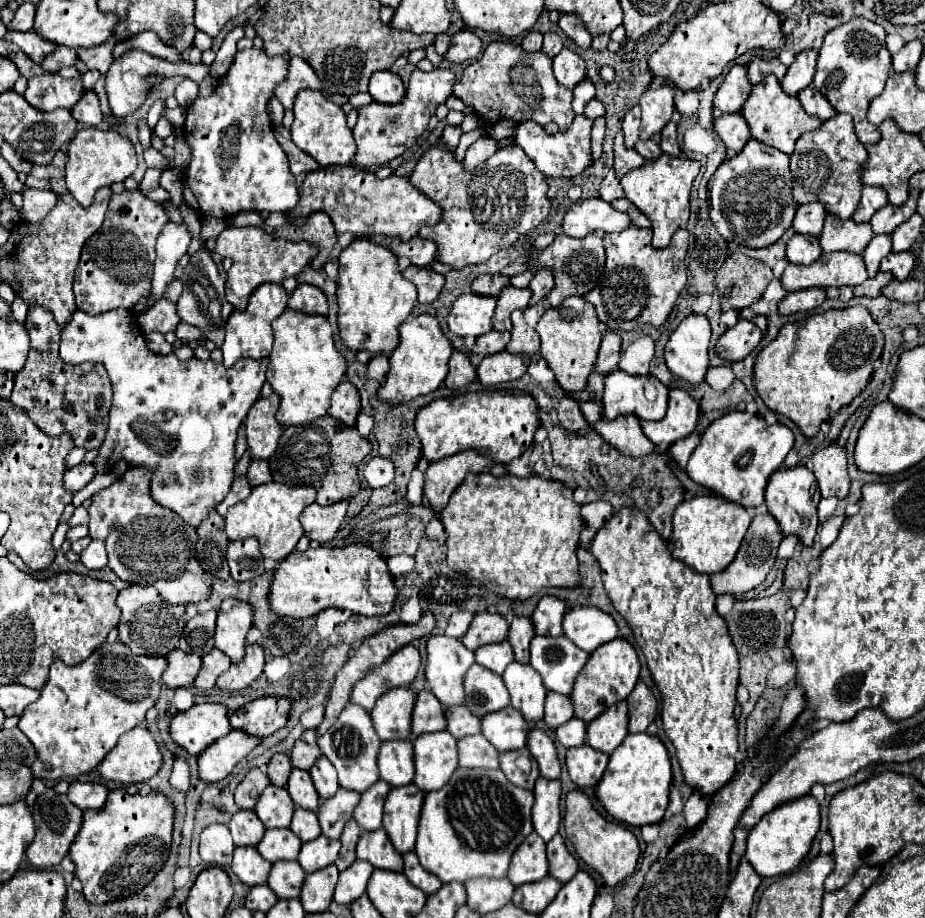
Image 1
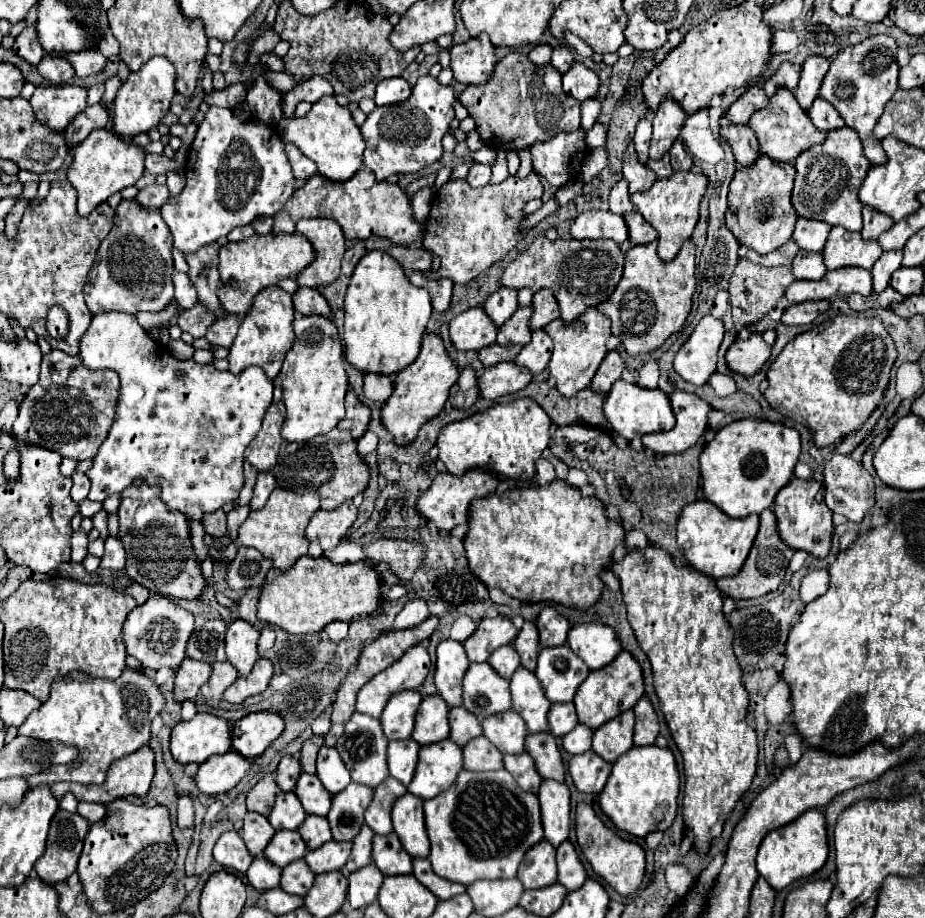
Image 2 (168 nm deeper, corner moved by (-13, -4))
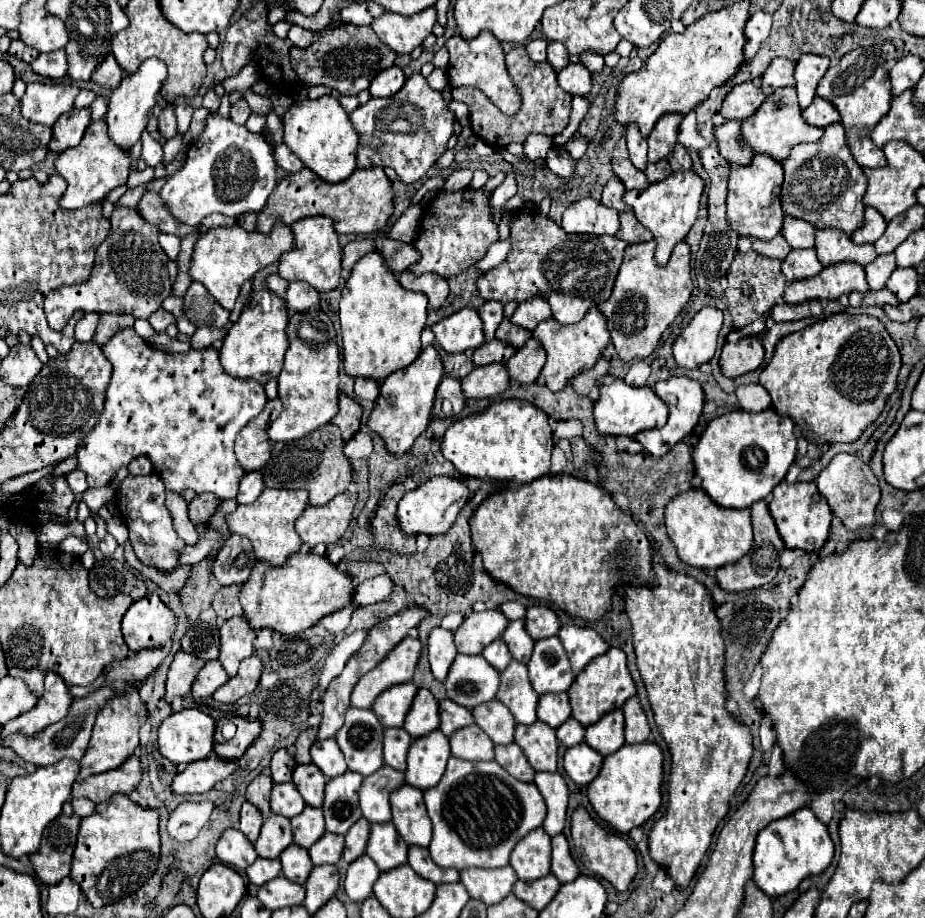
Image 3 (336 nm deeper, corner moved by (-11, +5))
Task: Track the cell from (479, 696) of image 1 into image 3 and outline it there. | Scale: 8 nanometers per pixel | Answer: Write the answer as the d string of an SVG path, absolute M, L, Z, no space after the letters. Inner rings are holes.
M458 654L446 676L446 696L464 708L474 708L496 696L500 674L478 654Z

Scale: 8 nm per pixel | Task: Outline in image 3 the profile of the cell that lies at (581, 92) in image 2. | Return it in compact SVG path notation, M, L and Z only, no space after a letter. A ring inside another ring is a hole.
M568 64L558 72L558 84L572 96L586 96L592 88L590 72L584 64Z

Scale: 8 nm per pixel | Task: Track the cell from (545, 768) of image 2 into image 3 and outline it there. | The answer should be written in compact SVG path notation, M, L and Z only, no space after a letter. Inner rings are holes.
M534 722L534 724L516 724L514 732L514 742L522 748L526 754L530 766L540 772L556 772L558 764L558 738L556 732L544 724L544 722Z

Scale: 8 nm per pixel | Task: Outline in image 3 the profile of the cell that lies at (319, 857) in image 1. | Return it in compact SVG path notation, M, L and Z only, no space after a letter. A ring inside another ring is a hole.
M326 832L318 842L310 846L310 858L318 864L336 864L344 850L344 836L342 834L330 834Z

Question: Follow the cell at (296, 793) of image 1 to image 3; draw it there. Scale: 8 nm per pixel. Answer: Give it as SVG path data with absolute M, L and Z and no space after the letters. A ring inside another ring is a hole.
M298 764L294 770L292 778L294 786L298 788L300 796L308 806L320 808L324 802L324 786L326 786L326 776L320 772L318 766L314 764Z

